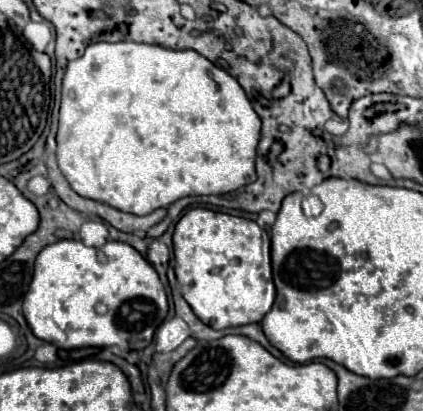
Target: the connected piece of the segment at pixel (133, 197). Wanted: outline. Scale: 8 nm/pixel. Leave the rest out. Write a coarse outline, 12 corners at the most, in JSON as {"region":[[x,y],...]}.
{"region":[[195,50],[67,64],[57,162],[149,214],[257,180],[261,120]]}

